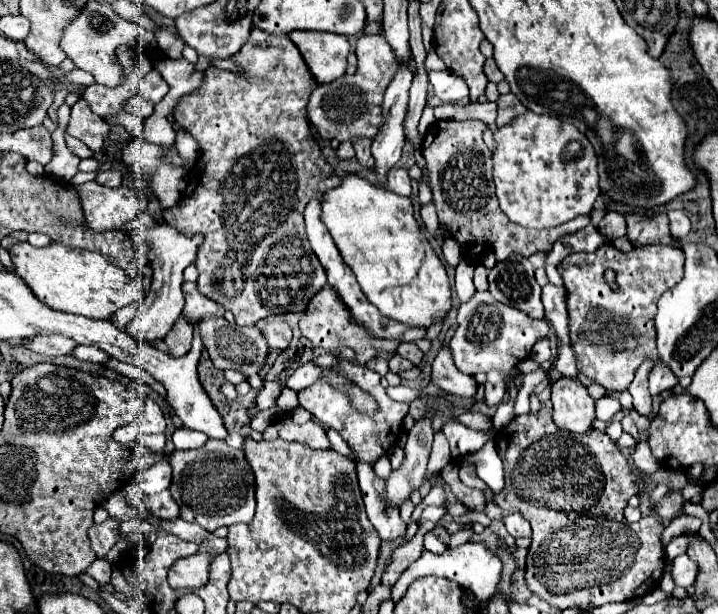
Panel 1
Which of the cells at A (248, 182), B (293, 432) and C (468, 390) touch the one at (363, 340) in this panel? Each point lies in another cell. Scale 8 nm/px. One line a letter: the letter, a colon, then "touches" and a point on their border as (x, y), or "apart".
A: touches (312, 297)
B: apart
C: apart

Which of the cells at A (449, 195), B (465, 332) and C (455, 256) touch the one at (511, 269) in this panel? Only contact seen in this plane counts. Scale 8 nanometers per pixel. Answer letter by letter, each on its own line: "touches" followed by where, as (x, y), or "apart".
A: touches (511, 256)
B: touches (513, 306)
C: apart

